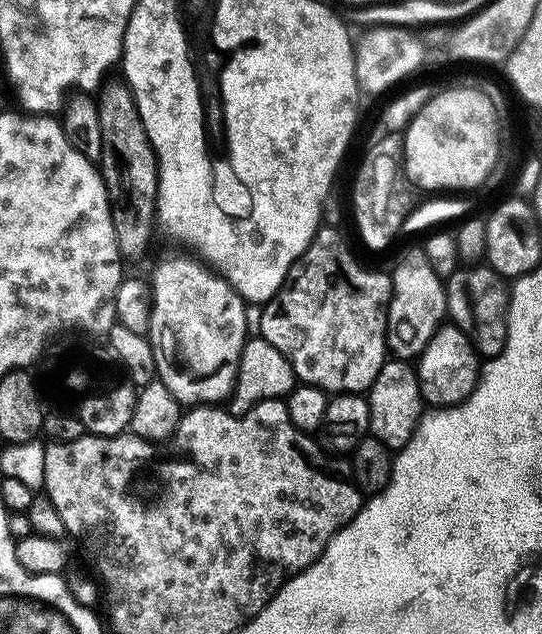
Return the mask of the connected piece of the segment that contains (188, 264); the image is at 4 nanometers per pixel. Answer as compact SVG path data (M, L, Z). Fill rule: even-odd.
M193 257L189 258L169 259L166 263L154 269L153 283L151 282L151 306L149 308L149 330L147 332L147 338L155 353L157 379L163 385L167 385L167 389L171 389L171 393L177 398L178 403L182 405L221 405L233 394L233 386L237 380L237 370L239 369L239 357L243 353L245 340L250 334L249 319L245 316L247 304L228 281L221 278L215 271L206 266L204 262L198 261Z

